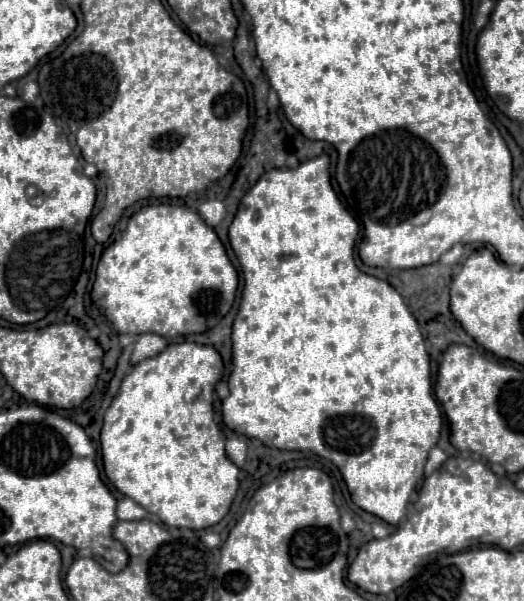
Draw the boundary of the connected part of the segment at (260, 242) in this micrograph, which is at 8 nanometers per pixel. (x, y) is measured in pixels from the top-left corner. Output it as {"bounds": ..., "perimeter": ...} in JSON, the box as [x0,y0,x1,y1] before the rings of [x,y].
{"bounds":[222,155,442,525],"perimeter":[[[320,155],[320,157],[300,163],[296,169],[266,171],[256,181],[256,185],[242,197],[238,211],[234,215],[234,221],[228,227],[230,245],[244,273],[244,291],[242,291],[238,315],[232,325],[232,373],[228,377],[230,395],[222,399],[222,419],[228,429],[246,437],[260,439],[268,447],[288,449],[288,451],[294,451],[294,449],[312,451],[318,457],[332,461],[342,473],[352,501],[360,509],[384,519],[390,525],[398,525],[406,513],[406,505],[410,501],[412,491],[422,479],[428,451],[440,439],[442,413],[432,395],[430,357],[424,347],[424,337],[420,333],[416,319],[412,317],[404,299],[394,287],[390,287],[382,279],[362,273],[354,263],[354,243],[358,237],[358,223],[338,201],[330,183],[328,167],[330,167],[328,155]]]}

